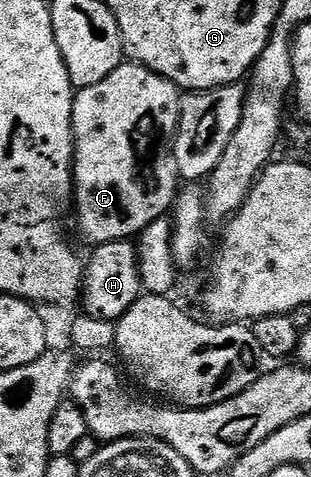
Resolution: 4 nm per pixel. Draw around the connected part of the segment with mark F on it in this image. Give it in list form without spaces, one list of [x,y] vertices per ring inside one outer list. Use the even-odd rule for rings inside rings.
[[[125,61],[106,80],[98,80],[98,84],[86,86],[75,91],[72,99],[72,181],[74,183],[74,214],[76,210],[76,222],[80,225],[80,230],[84,233],[84,238],[91,244],[102,242],[123,242],[132,240],[139,235],[140,231],[145,230],[155,218],[163,218],[173,209],[178,197],[176,182],[178,175],[176,172],[176,161],[172,155],[172,138],[160,126],[174,128],[180,122],[180,99],[182,91],[170,80],[150,72],[150,68],[138,66],[134,62]]]

